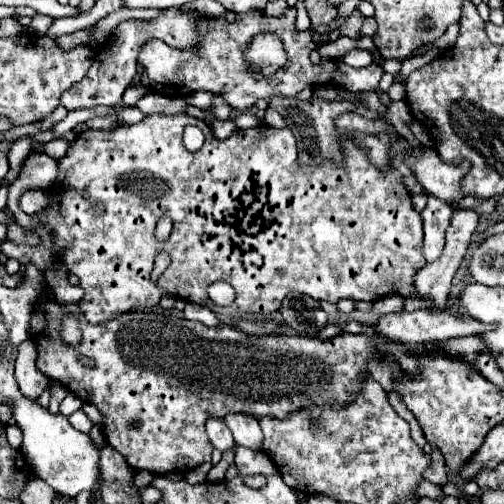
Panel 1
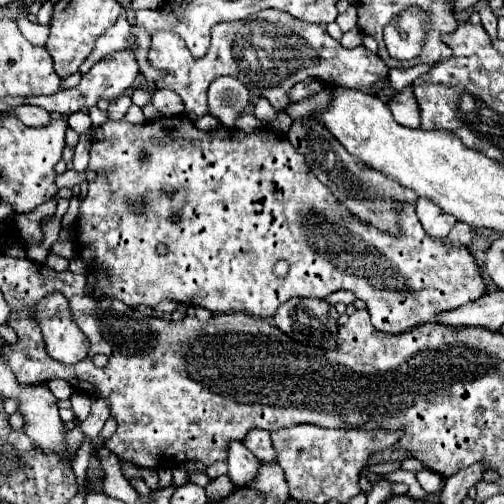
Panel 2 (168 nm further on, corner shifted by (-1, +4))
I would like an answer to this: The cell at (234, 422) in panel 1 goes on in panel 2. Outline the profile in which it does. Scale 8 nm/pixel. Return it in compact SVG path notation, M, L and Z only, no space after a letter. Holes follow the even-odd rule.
M251 430L247 434L245 446L261 460L261 462L277 462L277 452L273 448L271 436L267 430Z

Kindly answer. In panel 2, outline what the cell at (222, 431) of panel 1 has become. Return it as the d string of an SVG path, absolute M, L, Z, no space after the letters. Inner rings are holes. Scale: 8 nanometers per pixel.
M235 442L229 448L227 464L229 464L227 476L231 478L235 488L243 488L249 482L253 482L257 478L257 474L259 474L259 466L261 466L261 462L239 442Z

